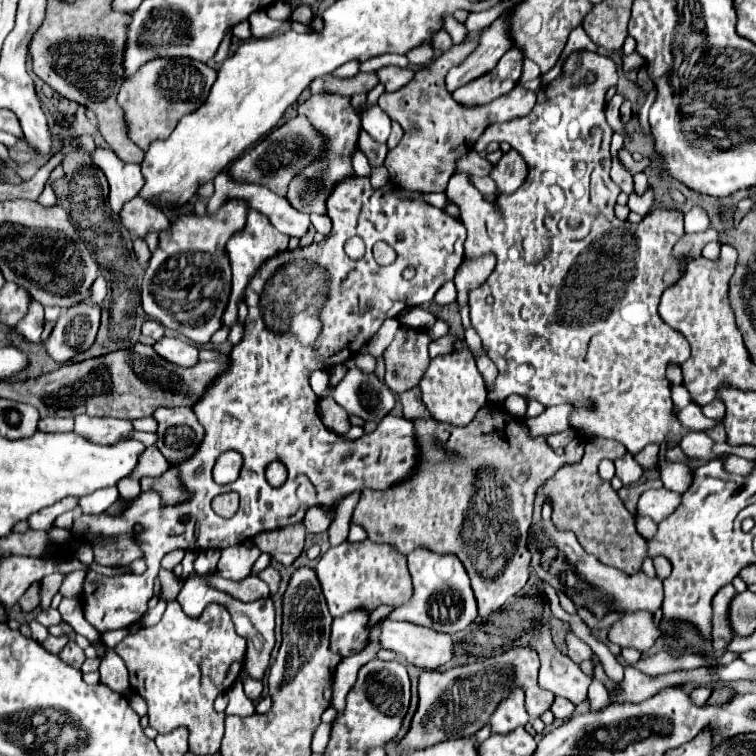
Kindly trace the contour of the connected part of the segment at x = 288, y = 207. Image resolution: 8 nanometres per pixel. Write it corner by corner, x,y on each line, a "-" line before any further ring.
222,172
220,176
216,176
214,188
216,192
207,204
207,212
210,215
220,208
226,198
240,198
246,200
258,212
268,214
272,226
288,236
302,238
310,226
310,216
306,212
296,210
284,196
278,196
260,184
236,184
226,172

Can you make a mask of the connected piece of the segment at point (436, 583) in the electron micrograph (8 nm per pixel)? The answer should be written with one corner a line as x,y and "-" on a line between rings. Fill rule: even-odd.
418,548
416,552
408,554
408,570
414,584
412,604
394,608
388,614
390,620
406,620
406,622
426,626
436,632
446,632
446,634
462,632
476,620
478,616
476,598
470,588
468,574
456,556
452,554
442,556
442,554

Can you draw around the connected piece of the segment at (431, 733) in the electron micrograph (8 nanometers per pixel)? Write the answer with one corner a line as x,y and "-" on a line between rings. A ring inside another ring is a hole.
516,646
498,656
490,656
486,660
476,660
464,666
456,666
444,672
424,670
420,674
420,702
418,710
412,718
410,730
406,736
396,742
398,752
420,750
434,744
440,744
450,738
470,738
480,728
490,722
490,716
498,708
498,704
516,688
526,694
526,710
532,718
540,718
544,712
552,708
556,694
546,692
538,686
538,670
540,658
538,652
530,646

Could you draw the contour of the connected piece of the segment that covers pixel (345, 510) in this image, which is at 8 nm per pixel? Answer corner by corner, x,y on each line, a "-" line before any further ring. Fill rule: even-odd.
354,492
345,497
337,507
335,518
328,528
331,546
338,546
347,540
352,514
359,498
360,492

